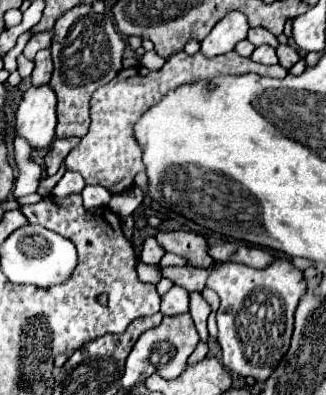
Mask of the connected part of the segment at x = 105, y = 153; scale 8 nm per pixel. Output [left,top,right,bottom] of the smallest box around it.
[66,51,288,193]

